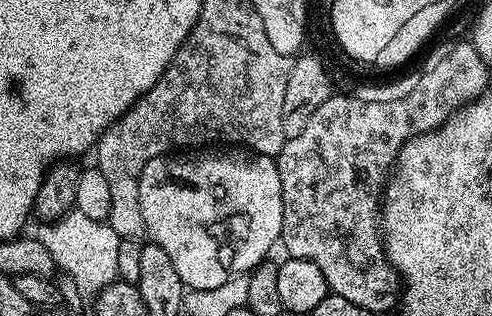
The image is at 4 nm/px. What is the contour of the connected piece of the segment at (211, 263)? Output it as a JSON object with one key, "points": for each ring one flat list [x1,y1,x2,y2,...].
{"points":[[247,149,159,155,142,169,138,197,147,238,166,249,185,288,194,291,214,289,226,285,235,275,248,275,271,256,272,246,280,243,282,177,278,177,276,160,271,155,257,155]]}

